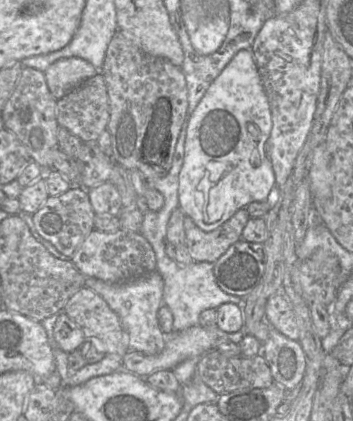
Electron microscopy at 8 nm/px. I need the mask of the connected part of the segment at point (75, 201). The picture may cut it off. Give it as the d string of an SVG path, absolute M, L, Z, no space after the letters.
M71 186L66 192L57 196L48 196L42 206L33 214L37 232L50 242L68 259L95 229L95 211L91 205L88 192L81 186Z

